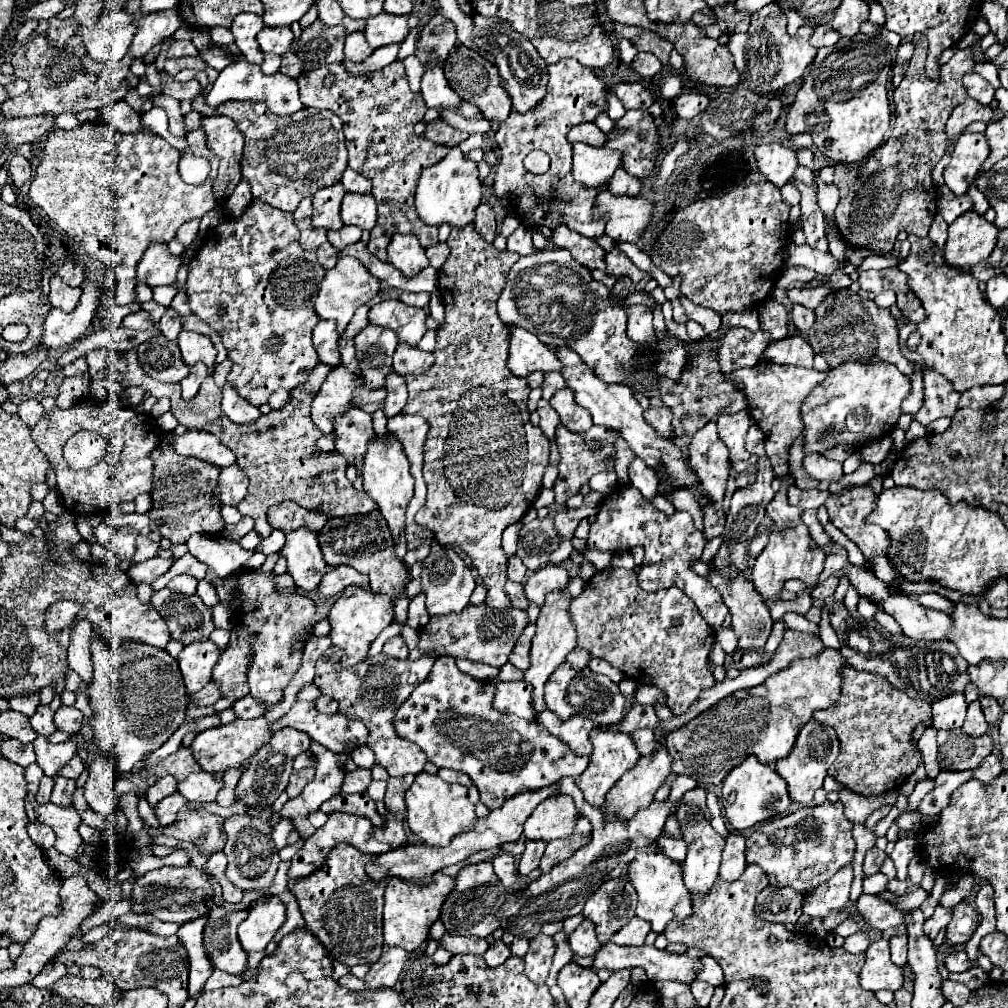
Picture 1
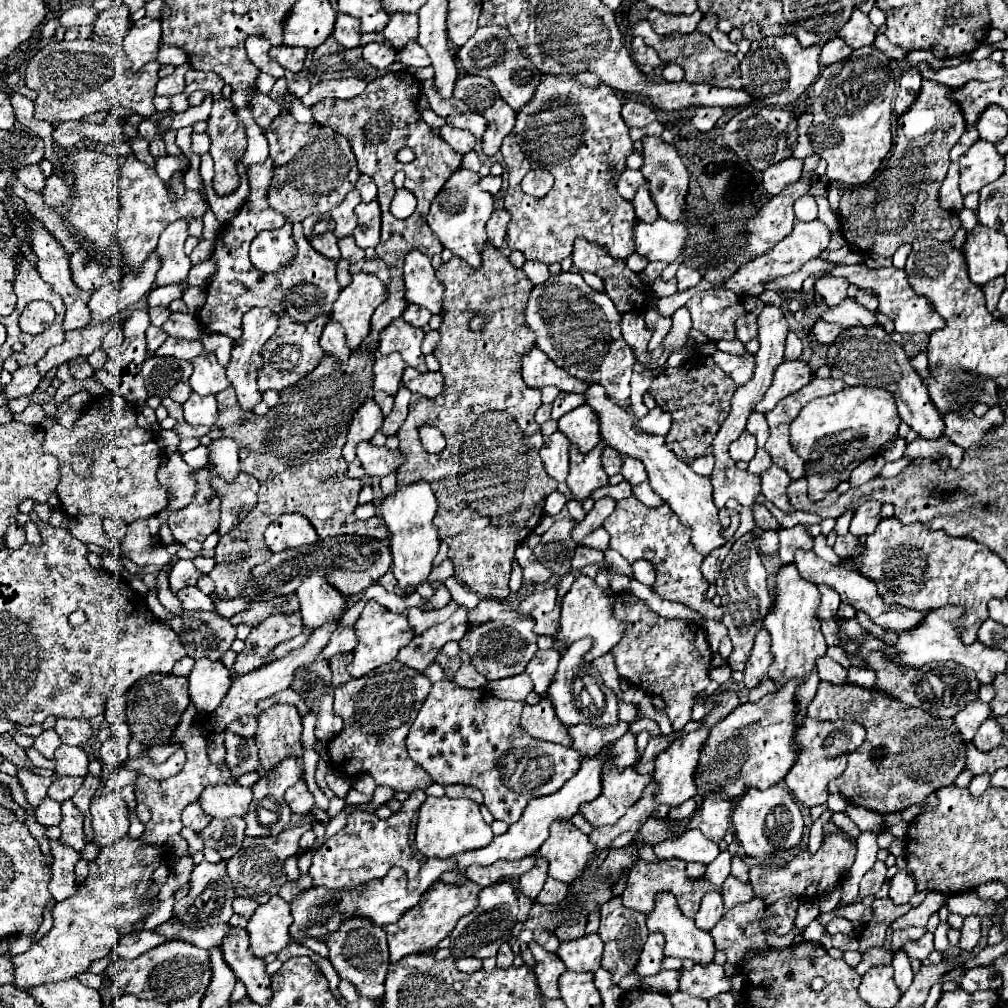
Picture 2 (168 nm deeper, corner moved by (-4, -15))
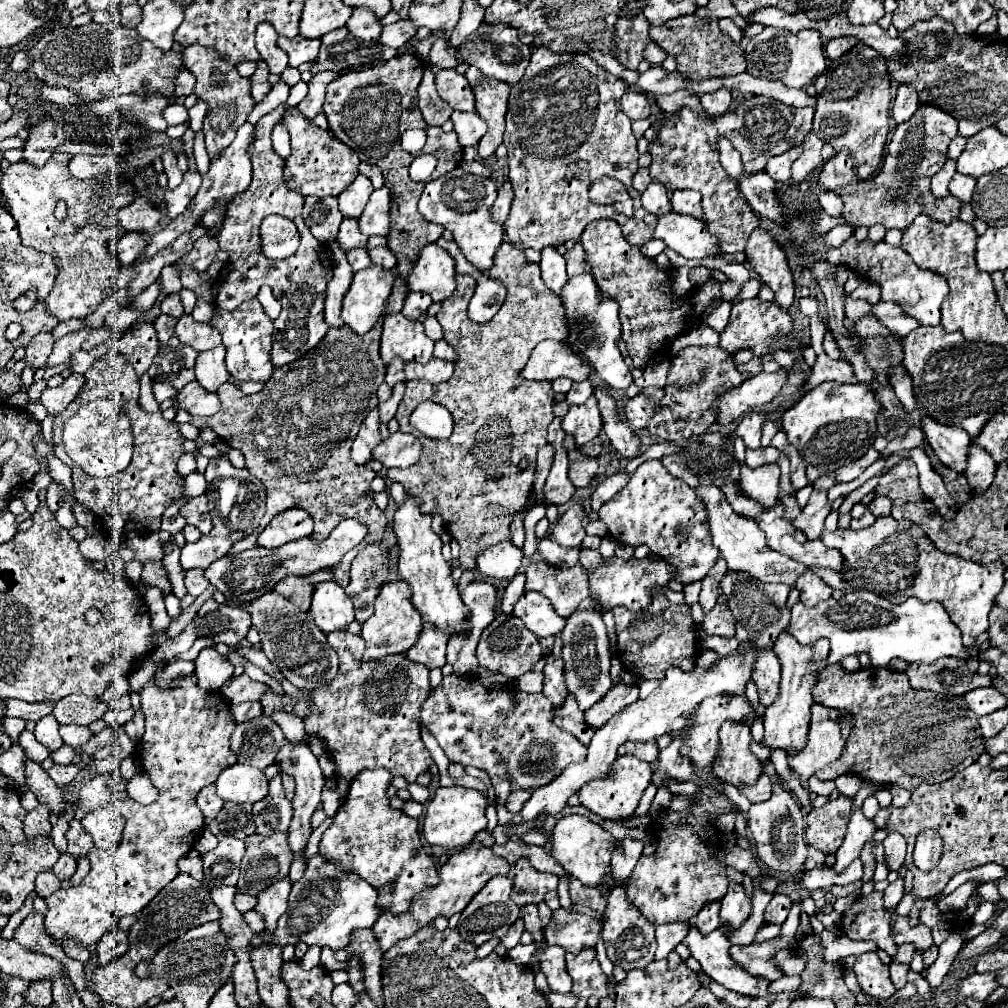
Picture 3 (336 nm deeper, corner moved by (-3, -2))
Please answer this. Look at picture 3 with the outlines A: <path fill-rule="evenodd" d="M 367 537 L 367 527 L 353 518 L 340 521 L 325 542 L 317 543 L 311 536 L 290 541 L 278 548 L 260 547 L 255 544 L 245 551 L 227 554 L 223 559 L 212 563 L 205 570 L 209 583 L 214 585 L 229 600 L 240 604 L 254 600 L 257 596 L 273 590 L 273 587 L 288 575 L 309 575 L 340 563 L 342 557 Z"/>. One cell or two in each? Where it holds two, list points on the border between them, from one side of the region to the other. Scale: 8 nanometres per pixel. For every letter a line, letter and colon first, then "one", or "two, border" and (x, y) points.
A: one

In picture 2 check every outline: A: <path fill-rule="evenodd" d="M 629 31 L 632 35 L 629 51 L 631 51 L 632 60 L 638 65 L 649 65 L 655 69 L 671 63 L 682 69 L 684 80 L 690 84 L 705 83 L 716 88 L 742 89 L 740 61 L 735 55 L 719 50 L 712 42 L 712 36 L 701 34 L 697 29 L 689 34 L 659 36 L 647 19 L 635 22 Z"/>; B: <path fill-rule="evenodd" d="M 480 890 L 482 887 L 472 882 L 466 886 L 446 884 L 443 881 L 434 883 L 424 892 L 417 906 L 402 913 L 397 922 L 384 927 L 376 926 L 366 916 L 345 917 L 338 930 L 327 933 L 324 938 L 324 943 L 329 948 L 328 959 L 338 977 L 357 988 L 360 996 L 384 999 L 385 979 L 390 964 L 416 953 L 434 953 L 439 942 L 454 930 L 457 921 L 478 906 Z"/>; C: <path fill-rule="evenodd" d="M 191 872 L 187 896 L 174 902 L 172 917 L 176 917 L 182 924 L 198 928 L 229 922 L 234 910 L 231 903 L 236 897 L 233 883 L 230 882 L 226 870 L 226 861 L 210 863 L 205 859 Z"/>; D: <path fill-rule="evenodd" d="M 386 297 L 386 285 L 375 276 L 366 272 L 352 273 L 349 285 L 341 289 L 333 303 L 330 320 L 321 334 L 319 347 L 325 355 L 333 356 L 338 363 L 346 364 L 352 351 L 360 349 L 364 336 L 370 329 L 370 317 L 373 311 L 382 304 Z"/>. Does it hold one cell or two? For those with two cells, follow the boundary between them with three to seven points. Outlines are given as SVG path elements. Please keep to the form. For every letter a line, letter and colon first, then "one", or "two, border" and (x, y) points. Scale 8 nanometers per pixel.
A: two, border (632, 37), (639, 36), (653, 48), (658, 57), (665, 63)
B: two, border (384, 927), (387, 945), (390, 963)
C: one
D: two, border (330, 320), (335, 322), (344, 332), (345, 343), (351, 351)

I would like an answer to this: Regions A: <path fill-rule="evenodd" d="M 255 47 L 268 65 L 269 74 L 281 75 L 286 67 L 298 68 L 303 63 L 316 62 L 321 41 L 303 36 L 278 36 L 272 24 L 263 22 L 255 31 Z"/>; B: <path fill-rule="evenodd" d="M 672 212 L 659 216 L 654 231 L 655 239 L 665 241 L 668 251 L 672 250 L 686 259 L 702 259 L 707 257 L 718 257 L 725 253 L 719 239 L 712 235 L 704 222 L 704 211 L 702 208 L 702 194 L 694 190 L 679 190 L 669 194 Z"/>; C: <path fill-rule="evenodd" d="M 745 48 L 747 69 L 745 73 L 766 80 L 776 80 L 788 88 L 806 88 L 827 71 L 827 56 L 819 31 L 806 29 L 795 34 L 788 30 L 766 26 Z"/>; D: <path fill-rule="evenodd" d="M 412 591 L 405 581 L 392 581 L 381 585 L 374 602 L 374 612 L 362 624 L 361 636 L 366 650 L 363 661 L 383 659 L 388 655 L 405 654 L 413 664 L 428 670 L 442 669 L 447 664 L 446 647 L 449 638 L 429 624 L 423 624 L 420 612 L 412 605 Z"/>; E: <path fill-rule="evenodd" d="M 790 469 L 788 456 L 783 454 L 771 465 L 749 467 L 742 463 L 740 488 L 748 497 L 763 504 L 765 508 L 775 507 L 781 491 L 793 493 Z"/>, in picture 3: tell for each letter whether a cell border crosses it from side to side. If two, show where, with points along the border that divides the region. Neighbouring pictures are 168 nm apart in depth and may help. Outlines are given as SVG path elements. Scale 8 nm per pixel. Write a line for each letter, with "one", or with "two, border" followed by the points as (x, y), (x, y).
A: two, border (279, 36), (276, 44), (287, 55), (289, 65)
B: two, border (673, 210), (688, 215), (703, 220)
C: one
D: two, border (423, 624), (418, 638), (405, 654)
E: two, border (776, 463), (780, 470), (781, 490)

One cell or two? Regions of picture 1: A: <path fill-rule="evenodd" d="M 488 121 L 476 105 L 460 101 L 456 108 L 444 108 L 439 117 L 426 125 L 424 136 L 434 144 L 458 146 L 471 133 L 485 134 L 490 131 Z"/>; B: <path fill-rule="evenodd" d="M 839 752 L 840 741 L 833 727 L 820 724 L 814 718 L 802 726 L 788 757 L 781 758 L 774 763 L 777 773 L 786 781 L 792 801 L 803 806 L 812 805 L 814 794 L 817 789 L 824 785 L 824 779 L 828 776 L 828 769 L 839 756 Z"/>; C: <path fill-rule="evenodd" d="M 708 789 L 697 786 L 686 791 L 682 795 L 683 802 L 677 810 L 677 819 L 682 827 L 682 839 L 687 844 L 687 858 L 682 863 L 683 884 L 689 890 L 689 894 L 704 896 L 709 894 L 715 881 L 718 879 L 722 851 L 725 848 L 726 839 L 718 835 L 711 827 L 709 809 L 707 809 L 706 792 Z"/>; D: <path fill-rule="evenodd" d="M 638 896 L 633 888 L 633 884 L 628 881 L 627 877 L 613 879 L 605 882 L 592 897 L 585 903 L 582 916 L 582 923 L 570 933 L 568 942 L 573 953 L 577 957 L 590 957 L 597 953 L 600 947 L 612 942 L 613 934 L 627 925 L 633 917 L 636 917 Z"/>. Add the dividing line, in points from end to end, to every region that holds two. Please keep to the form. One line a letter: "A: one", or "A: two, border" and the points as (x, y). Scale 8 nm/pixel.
A: two, border (438, 117), (453, 126), (468, 134)
B: one
C: one
D: two, border (585, 918), (588, 918), (594, 925), (595, 936), (601, 946)

